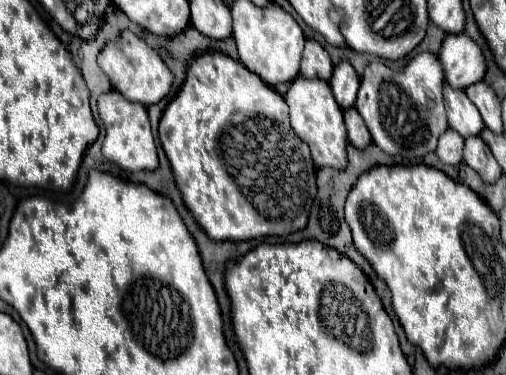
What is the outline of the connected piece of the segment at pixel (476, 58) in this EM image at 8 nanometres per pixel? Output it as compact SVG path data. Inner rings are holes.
M447 33L439 51L445 79L455 89L465 89L483 79L485 59L477 43L465 33Z

